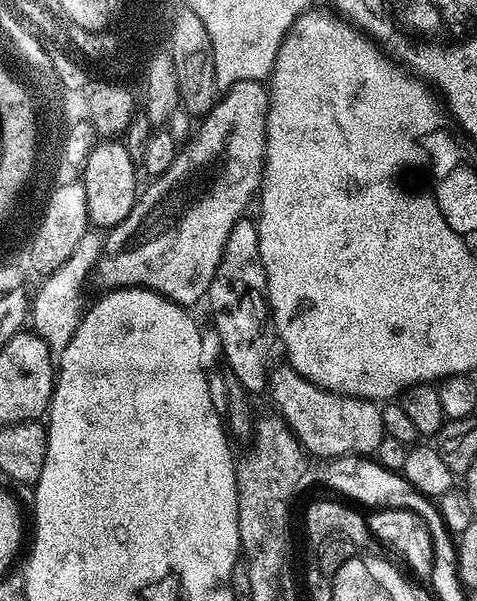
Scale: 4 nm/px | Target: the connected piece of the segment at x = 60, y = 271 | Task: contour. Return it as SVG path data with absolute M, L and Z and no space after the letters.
M88 231L81 239L81 243L77 243L73 255L69 255L69 259L65 259L65 263L61 263L61 267L57 267L57 271L53 271L38 282L37 288L39 287L39 290L36 293L34 290L33 296L30 298L30 328L41 339L45 339L45 343L51 348L52 354L63 353L65 347L69 347L69 339L73 339L73 335L83 319L85 312L84 306L81 307L83 283L87 277L89 279L92 276L102 250L103 237L98 232Z

